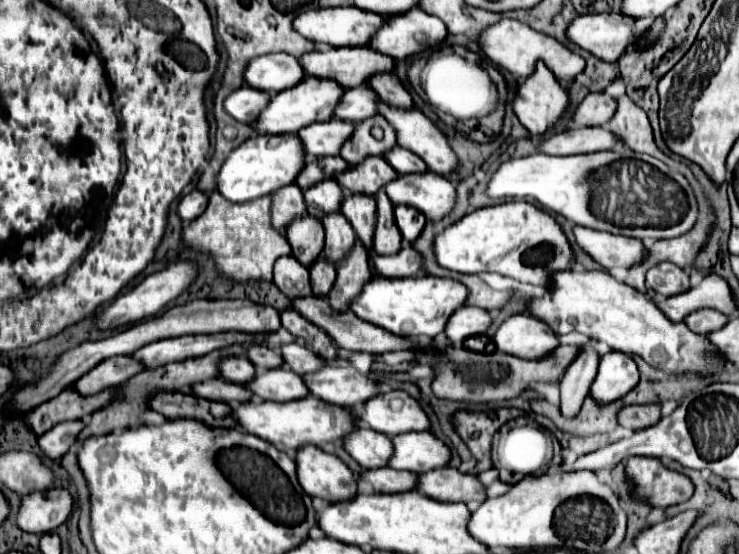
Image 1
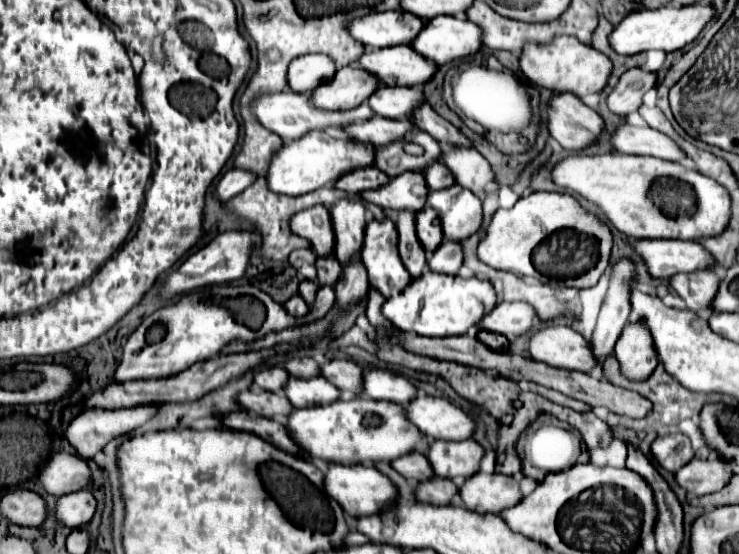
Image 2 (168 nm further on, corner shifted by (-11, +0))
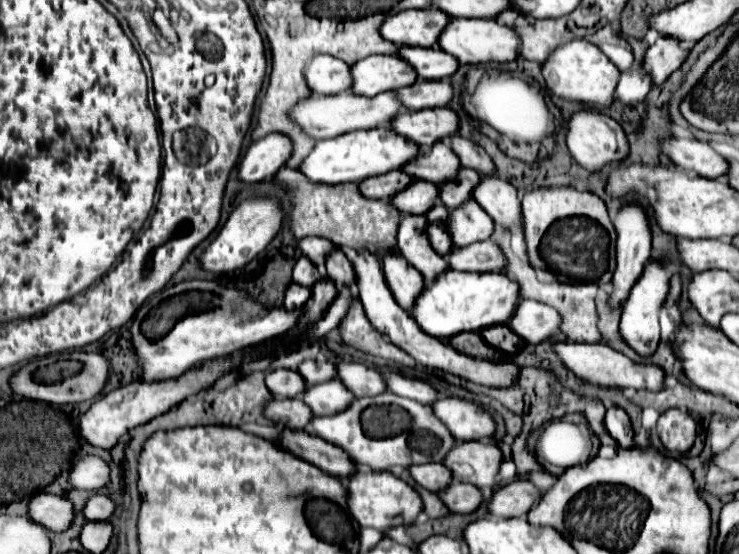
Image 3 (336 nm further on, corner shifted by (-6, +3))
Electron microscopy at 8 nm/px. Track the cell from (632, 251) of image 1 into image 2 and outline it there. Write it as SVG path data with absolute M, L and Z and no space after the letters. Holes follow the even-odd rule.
M634 240L632 246L644 258L654 278L670 278L680 272L712 268L712 256L700 242L684 240Z

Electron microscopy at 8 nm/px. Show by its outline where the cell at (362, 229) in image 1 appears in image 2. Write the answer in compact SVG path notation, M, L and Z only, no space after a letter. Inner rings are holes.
M390 218L372 220L366 226L364 248L360 252L362 262L368 270L370 286L382 292L384 296L398 294L412 282L406 266L398 256L398 234Z

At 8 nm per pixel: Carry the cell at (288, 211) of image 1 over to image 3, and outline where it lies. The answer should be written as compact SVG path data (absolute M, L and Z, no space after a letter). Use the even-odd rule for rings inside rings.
M333 247L327 255L327 275L339 283L355 283L355 275L351 275L351 263L347 263L347 255L343 247Z

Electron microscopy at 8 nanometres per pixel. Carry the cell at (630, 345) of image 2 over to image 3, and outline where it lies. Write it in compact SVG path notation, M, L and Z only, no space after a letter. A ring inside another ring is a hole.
M647 263L647 267L643 269L643 275L639 277L639 285L631 289L631 295L623 305L619 333L623 341L641 357L651 357L659 345L659 307L665 301L667 283L669 283L667 269L659 263Z

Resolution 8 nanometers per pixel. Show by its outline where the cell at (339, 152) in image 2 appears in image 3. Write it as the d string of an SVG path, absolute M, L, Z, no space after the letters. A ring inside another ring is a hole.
M387 129L351 131L333 139L317 141L295 171L303 173L313 183L359 183L359 179L365 179L367 175L381 175L383 171L399 169L399 163L407 163L415 151L419 151L419 147L407 143L407 139L399 139L399 135L391 135Z

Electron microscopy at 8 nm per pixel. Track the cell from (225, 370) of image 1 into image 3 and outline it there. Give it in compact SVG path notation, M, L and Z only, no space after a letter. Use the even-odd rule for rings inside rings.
M273 369L265 373L265 385L273 395L279 397L297 397L303 393L305 381L297 371L291 369Z

